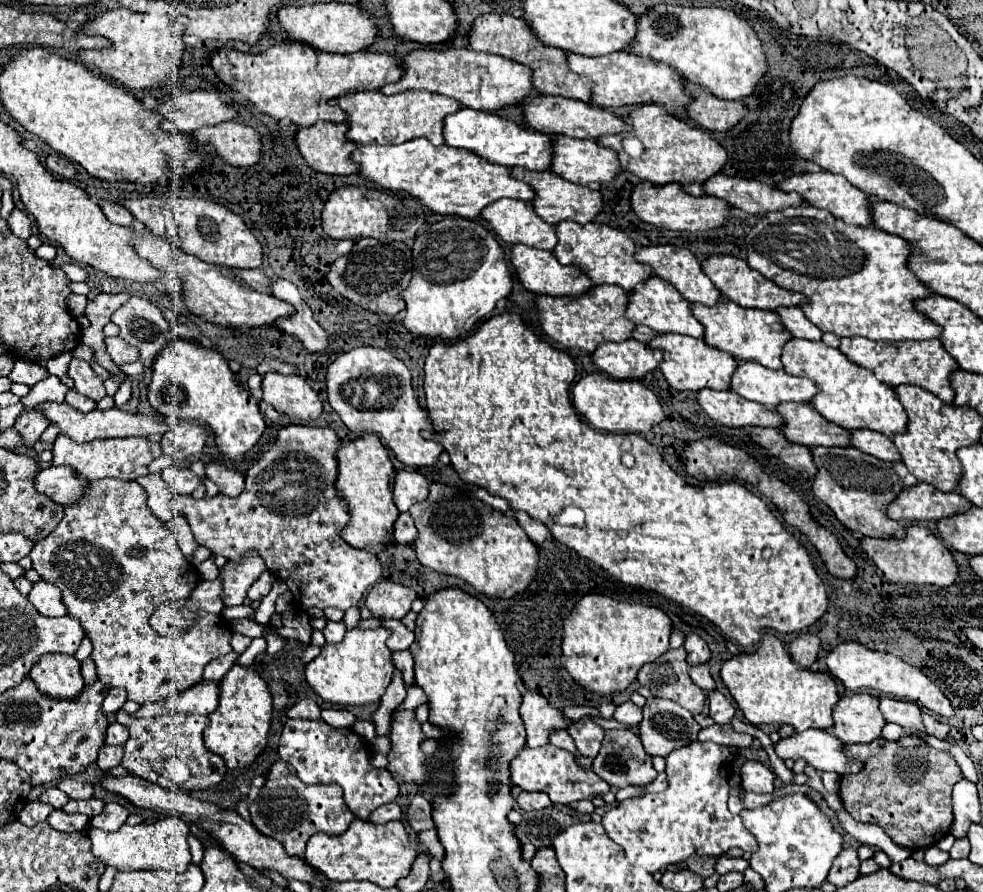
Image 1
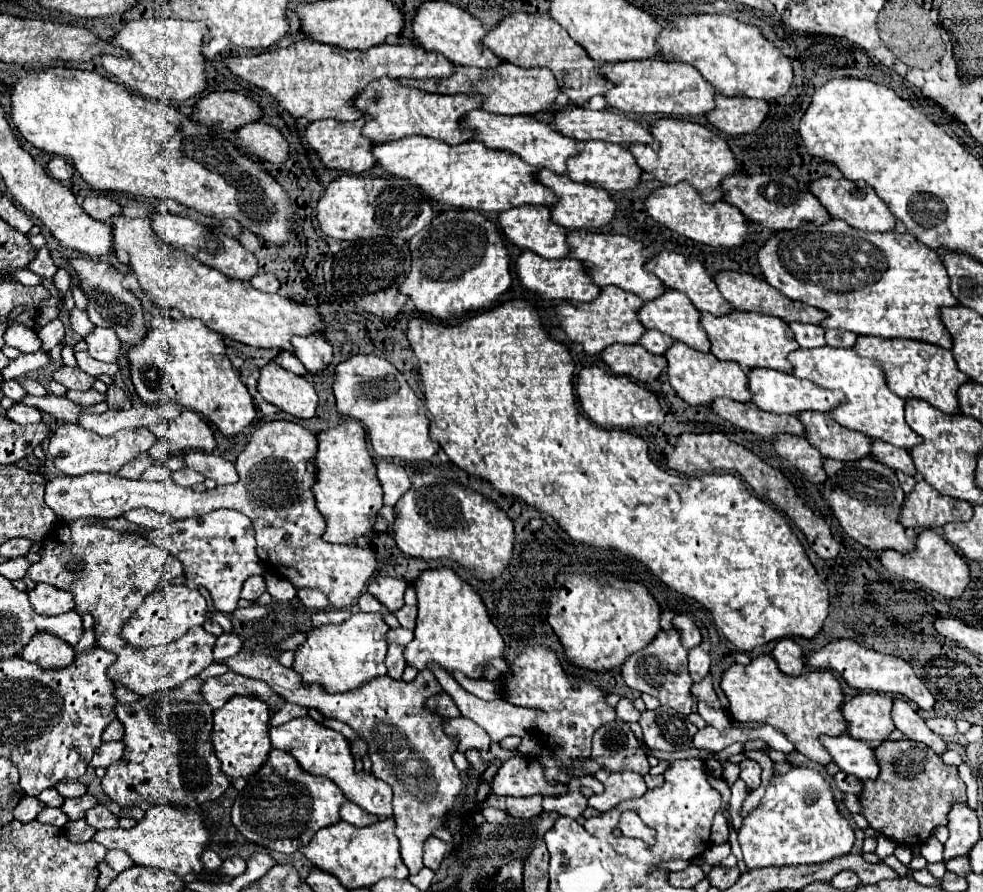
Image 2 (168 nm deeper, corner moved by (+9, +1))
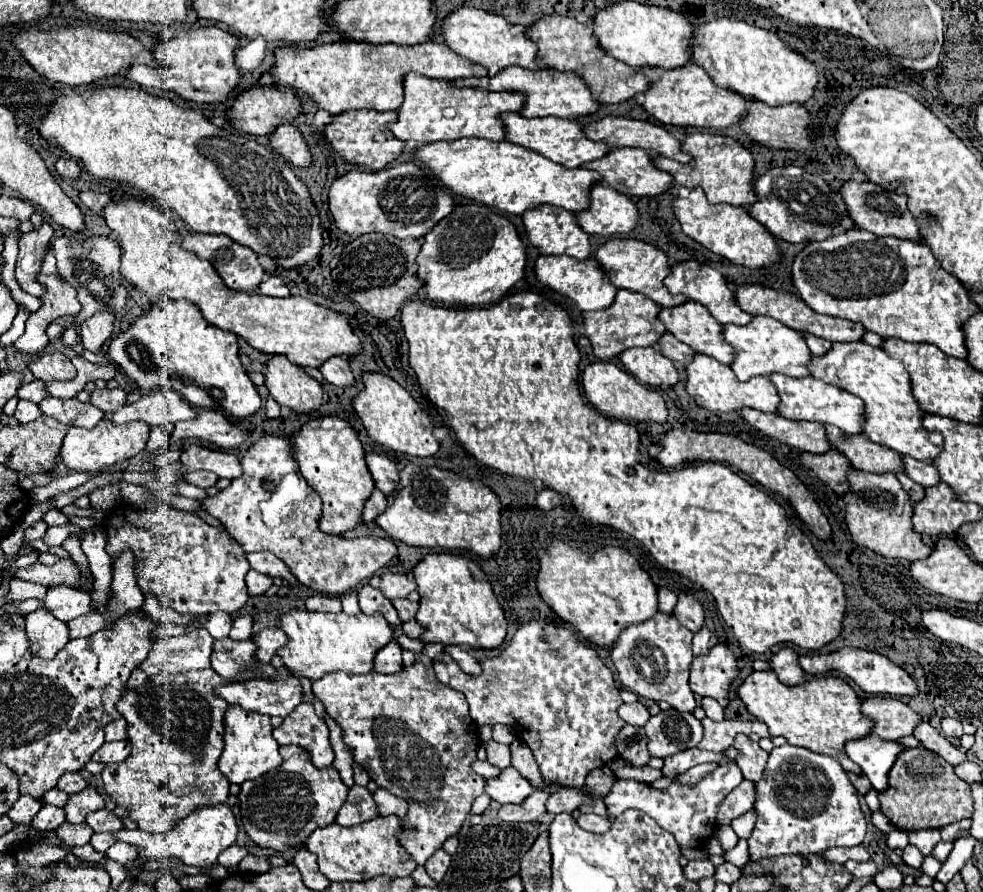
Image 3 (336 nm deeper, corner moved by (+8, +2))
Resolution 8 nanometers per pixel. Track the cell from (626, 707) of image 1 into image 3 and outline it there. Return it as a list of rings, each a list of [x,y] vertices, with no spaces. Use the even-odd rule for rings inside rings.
[[[633,702],[633,704],[621,704],[619,706],[619,716],[633,726],[645,726],[649,712],[641,702]]]

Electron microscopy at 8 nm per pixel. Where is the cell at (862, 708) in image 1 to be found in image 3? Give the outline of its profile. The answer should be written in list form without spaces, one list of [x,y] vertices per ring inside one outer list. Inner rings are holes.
[[[871,696],[863,700],[861,712],[873,720],[871,734],[883,740],[899,740],[901,736],[909,736],[915,724],[921,722],[921,716],[915,710],[891,696]]]

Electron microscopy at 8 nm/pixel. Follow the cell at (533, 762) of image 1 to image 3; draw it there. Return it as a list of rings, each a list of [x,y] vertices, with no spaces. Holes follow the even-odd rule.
[[[513,766],[503,768],[497,778],[487,780],[485,784],[485,792],[499,804],[521,804],[533,790],[535,788],[531,788],[531,782],[523,778]]]

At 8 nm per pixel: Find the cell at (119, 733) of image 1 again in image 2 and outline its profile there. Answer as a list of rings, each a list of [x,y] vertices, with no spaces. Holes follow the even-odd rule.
[[[114,719],[114,721],[104,729],[102,737],[104,737],[104,741],[122,741],[122,737],[124,737],[124,727],[122,727],[122,723],[120,723],[118,719]]]

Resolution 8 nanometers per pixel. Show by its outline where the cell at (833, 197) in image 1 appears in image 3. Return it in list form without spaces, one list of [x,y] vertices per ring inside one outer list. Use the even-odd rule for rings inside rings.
[[[845,182],[839,188],[839,194],[843,196],[843,202],[847,204],[847,214],[855,222],[857,228],[869,230],[877,236],[897,236],[897,238],[909,238],[909,240],[921,240],[919,226],[915,224],[915,218],[907,210],[907,196],[899,196],[895,192],[887,192],[885,188],[879,188],[871,182]]]

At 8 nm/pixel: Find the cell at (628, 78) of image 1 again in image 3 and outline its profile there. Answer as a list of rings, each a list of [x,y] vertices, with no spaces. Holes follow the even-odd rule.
[[[685,64],[683,68],[667,70],[667,68],[639,68],[643,76],[649,80],[649,90],[643,96],[643,110],[649,116],[663,124],[677,124],[677,126],[707,126],[715,130],[723,130],[739,120],[741,114],[747,110],[747,100],[737,92],[719,88],[711,82],[707,72],[697,64]]]

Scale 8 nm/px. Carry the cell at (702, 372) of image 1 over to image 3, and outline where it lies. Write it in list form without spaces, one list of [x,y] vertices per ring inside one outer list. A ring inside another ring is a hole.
[[[695,354],[691,364],[685,366],[685,372],[687,372],[687,382],[685,382],[687,394],[699,406],[703,406],[707,410],[731,412],[731,410],[741,410],[745,406],[761,410],[761,412],[775,412],[777,410],[779,396],[777,396],[777,390],[769,382],[767,376],[753,376],[747,382],[739,382],[737,376],[733,374],[733,370],[727,364],[721,364],[715,358],[709,358],[709,356],[703,356],[703,354]]]

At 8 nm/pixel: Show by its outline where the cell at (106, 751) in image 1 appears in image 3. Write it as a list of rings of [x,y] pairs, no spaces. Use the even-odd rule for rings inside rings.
[[[121,740],[121,742],[105,742],[105,744],[93,754],[93,760],[95,760],[95,762],[101,762],[101,764],[123,762],[123,760],[127,760],[129,752],[131,752],[129,740]]]

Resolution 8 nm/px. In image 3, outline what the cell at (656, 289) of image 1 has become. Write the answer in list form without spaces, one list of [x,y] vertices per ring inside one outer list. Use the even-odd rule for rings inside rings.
[[[687,300],[685,304],[673,308],[661,308],[659,322],[665,324],[667,332],[691,346],[695,352],[707,354],[723,364],[733,362],[735,352],[721,338],[723,326],[709,316],[709,310],[703,304]]]

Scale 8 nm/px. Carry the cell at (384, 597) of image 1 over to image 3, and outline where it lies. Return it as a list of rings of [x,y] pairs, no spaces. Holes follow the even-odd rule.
[[[379,574],[379,576],[373,576],[369,580],[369,586],[377,588],[383,592],[385,598],[389,600],[395,600],[395,598],[407,598],[409,592],[413,592],[417,588],[417,584],[413,580],[409,580],[405,574]]]

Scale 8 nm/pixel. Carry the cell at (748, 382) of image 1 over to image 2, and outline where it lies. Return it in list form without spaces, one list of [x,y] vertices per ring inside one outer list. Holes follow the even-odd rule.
[[[752,369],[748,373],[748,381],[750,381],[750,391],[752,391],[752,403],[770,413],[790,413],[790,415],[798,415],[802,411],[830,413],[832,409],[836,409],[838,405],[846,401],[844,393],[840,391],[828,391],[824,387],[814,385],[812,381],[798,379],[788,373],[778,373],[774,369]]]

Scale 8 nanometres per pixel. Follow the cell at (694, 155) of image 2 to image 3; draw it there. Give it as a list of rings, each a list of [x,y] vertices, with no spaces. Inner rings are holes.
[[[691,132],[681,142],[681,148],[685,154],[691,156],[691,162],[681,164],[663,156],[655,156],[653,164],[659,170],[665,170],[673,176],[673,182],[677,186],[695,188],[701,186],[705,190],[705,196],[713,204],[733,204],[733,206],[749,206],[757,200],[755,192],[751,190],[753,180],[753,158],[751,154],[733,138],[729,136],[717,136],[709,132]]]

